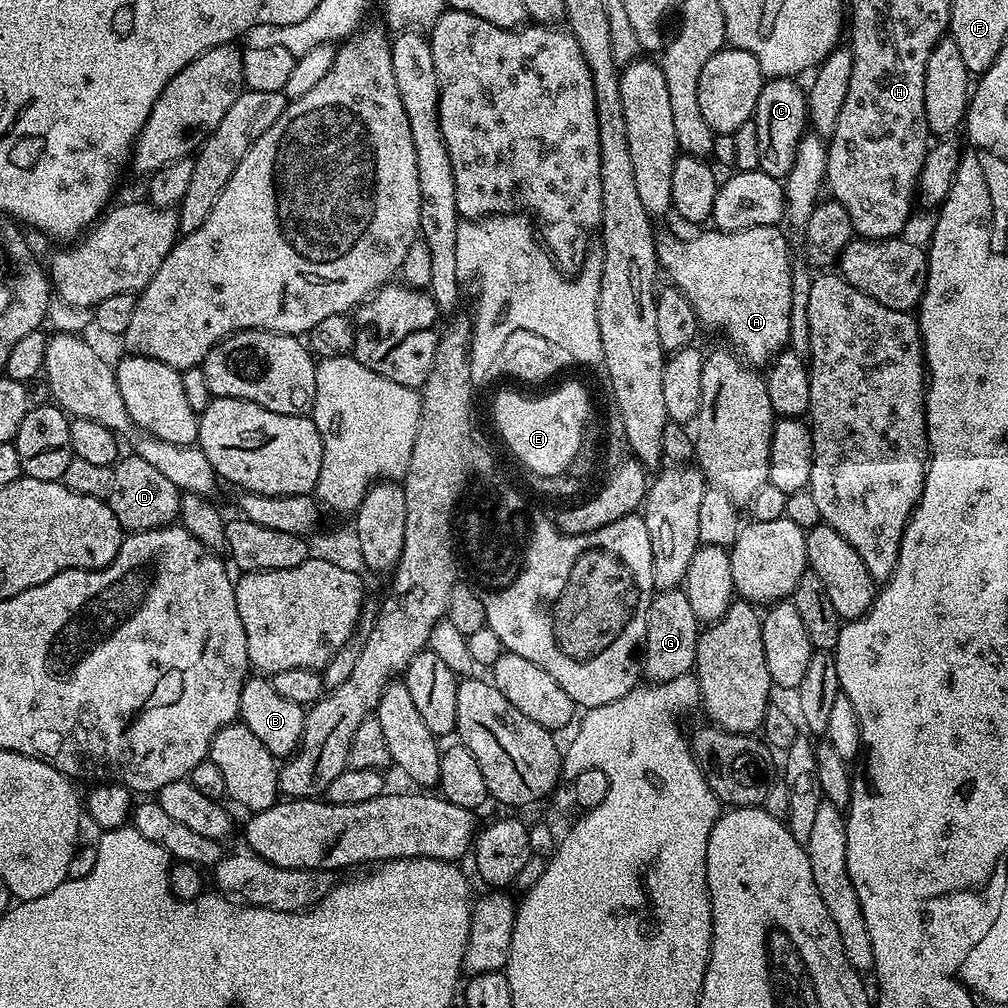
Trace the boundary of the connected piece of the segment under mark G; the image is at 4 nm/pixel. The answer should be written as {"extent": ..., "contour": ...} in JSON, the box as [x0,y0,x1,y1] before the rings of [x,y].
{"extent":[642,587,698,684],"contour":[[[675,587],[657,591],[648,608],[646,638],[642,645],[643,675],[653,684],[665,684],[670,678],[692,672],[696,663],[697,635],[698,621],[690,607],[690,598],[686,598],[683,590]]]}

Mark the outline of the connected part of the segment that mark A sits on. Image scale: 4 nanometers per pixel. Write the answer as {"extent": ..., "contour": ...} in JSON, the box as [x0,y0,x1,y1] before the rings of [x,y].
{"extent":[656,224,794,366],"contour":[[[771,224],[733,232],[711,230],[693,240],[661,235],[656,241],[659,267],[668,271],[672,279],[669,280],[671,287],[678,289],[690,306],[694,306],[694,314],[700,319],[701,329],[709,328],[716,332],[721,328],[728,335],[727,343],[752,366],[767,365],[776,353],[785,351],[790,334],[790,286],[794,257],[788,249],[788,240],[782,229]]]}

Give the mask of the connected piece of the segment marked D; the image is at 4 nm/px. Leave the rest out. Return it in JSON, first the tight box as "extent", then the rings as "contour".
{"extent":[106,454,182,533],"contour":[[[128,454],[116,461],[112,473],[114,482],[110,482],[110,494],[106,502],[110,510],[114,510],[114,518],[118,518],[125,533],[167,528],[177,523],[182,493],[174,486],[174,482],[170,482],[170,478],[166,478],[155,466],[150,466],[150,462]]]}

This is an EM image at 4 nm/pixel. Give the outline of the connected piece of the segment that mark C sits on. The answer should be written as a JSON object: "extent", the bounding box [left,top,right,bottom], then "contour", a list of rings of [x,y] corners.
{"extent":[754,78,808,181],"contour":[[[792,78],[765,79],[758,94],[754,123],[758,130],[759,171],[783,181],[794,166],[800,139],[806,134],[808,123],[808,97],[803,87],[796,85]]]}

